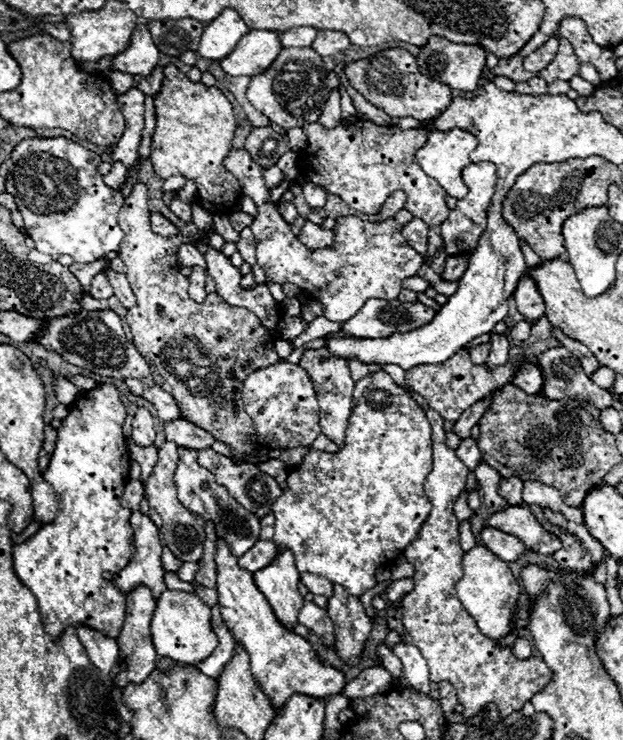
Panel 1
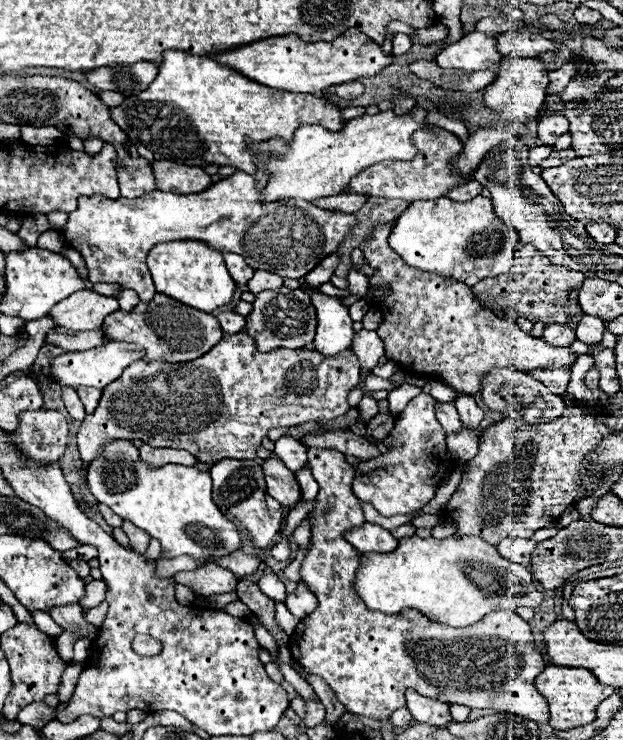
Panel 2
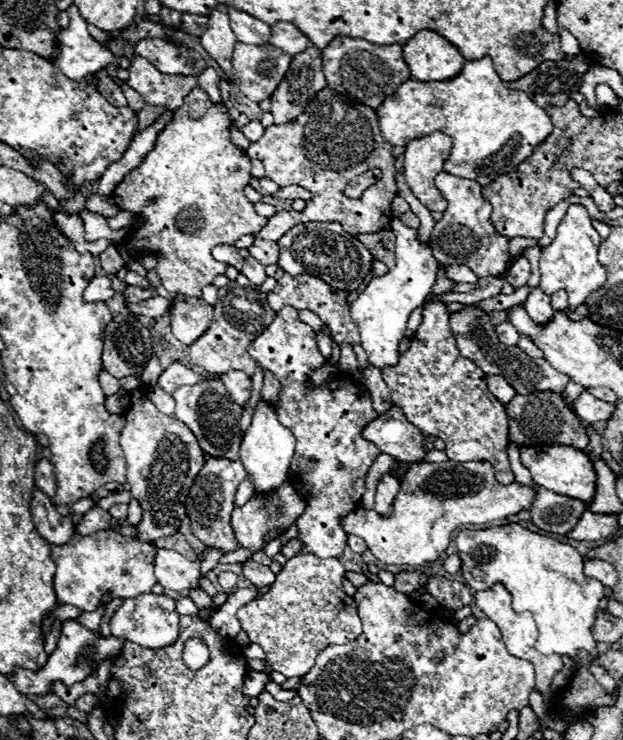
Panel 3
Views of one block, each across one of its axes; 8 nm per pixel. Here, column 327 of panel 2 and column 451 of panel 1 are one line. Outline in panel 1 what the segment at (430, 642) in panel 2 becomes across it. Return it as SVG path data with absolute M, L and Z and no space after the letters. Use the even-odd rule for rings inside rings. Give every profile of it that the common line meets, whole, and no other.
M410 392L410 396L414 396L414 400L426 408L426 416L432 426L434 468L424 484L426 496L432 504L432 512L422 524L416 540L412 540L408 548L404 548L406 560L414 566L414 588L402 600L404 634L400 636L400 640L416 644L416 648L420 648L420 654L428 664L432 682L450 680L454 684L458 702L464 706L464 720L472 720L478 712L482 712L488 702L494 702L500 708L502 718L506 718L508 714L522 710L524 702L528 702L536 692L546 686L546 682L552 678L552 670L548 670L548 666L540 658L532 656L528 660L518 660L510 648L496 646L494 640L478 630L474 618L460 604L454 586L464 572L464 552L460 548L458 520L452 508L460 492L464 490L468 468L464 468L456 452L446 446L442 416L428 408L426 400L420 394Z

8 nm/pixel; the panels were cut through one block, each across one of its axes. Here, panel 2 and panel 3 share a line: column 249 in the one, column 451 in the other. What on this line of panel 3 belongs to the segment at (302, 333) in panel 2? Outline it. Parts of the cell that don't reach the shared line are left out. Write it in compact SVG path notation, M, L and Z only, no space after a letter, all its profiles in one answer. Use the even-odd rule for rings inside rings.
M466 308L458 314L450 316L450 330L458 342L458 350L462 356L472 358L474 364L484 372L484 374L498 374L504 376L508 380L508 384L512 384L512 388L516 388L518 394L532 394L532 392L542 392L542 390L550 390L556 394L562 394L566 384L570 382L568 374L556 372L544 358L540 360L532 360L530 356L526 356L524 352L520 352L520 348L516 346L506 346L500 344L500 340L496 338L494 332L494 324L490 320L490 316L478 308Z

